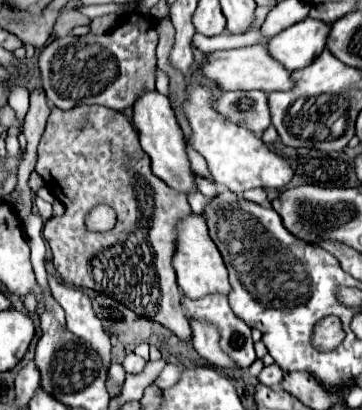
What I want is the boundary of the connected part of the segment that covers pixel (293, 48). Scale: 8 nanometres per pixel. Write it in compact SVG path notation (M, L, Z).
M308 17L272 37L266 49L270 51L270 57L278 59L288 71L296 71L308 67L308 63L324 51L328 31L330 27L326 23Z

